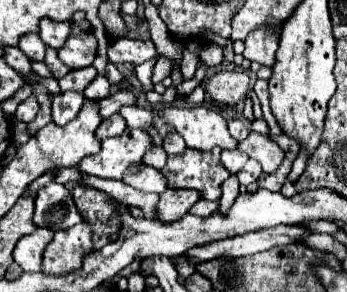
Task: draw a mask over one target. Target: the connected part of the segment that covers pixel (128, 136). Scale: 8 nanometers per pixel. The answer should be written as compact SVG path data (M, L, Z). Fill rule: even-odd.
M126 128L120 136L102 140L102 150L94 156L86 156L80 162L80 170L98 176L122 180L128 168L142 168L144 154L154 146L148 132Z

